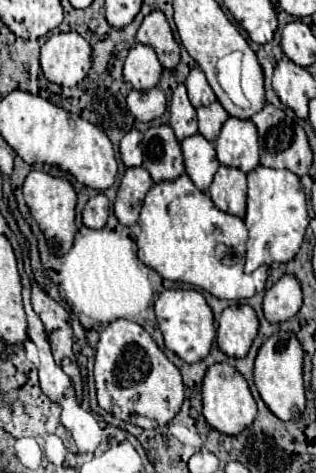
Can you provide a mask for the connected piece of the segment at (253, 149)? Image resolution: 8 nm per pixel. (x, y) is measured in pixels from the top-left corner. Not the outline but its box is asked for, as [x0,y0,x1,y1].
[214,119,258,173]

